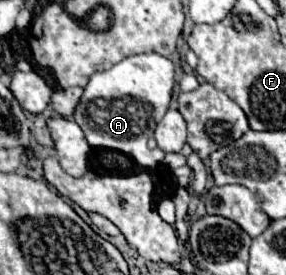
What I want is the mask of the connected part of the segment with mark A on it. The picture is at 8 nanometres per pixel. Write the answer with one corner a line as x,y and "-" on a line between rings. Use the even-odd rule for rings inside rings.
154,52
128,56
110,70
98,72
90,78
88,86
84,88
84,96
76,106
74,120
84,130
90,146
124,152
132,156
140,166
156,168
162,160
154,158
146,146
146,140
154,134
154,126
164,118
168,110
174,84
174,64
166,56
-
144,104
148,110
140,110

